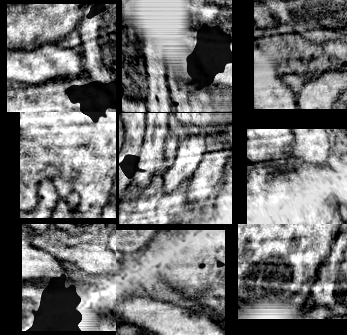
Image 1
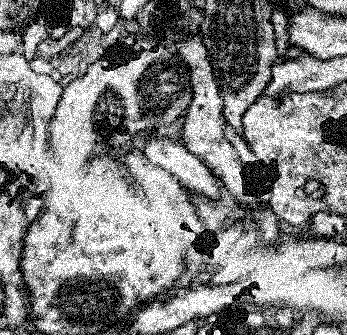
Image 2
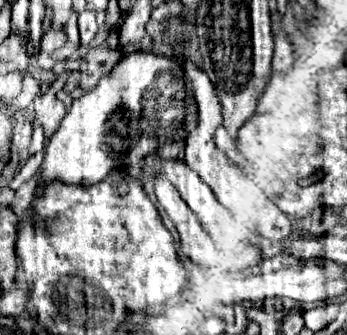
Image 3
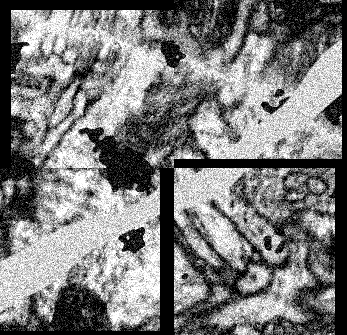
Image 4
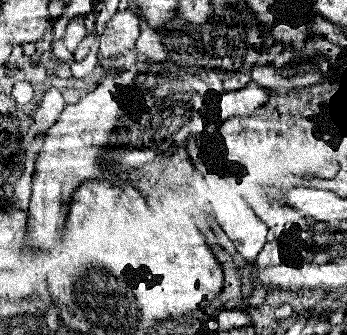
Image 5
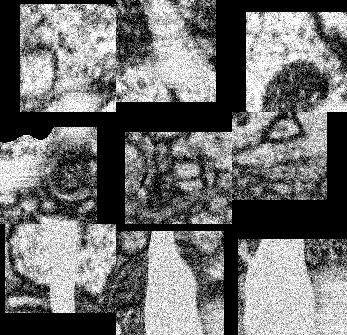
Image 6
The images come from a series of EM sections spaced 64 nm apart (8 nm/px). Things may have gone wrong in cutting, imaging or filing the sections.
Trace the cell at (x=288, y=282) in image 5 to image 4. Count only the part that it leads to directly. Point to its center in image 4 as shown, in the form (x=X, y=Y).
(x=330, y=301)

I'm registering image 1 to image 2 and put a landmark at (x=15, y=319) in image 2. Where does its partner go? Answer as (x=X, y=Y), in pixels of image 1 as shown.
(x=324, y=302)

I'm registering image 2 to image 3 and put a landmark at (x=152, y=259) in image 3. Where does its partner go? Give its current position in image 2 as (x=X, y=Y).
(x=165, y=248)

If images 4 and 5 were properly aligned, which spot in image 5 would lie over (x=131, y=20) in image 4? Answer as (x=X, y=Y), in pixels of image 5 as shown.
(x=125, y=35)

